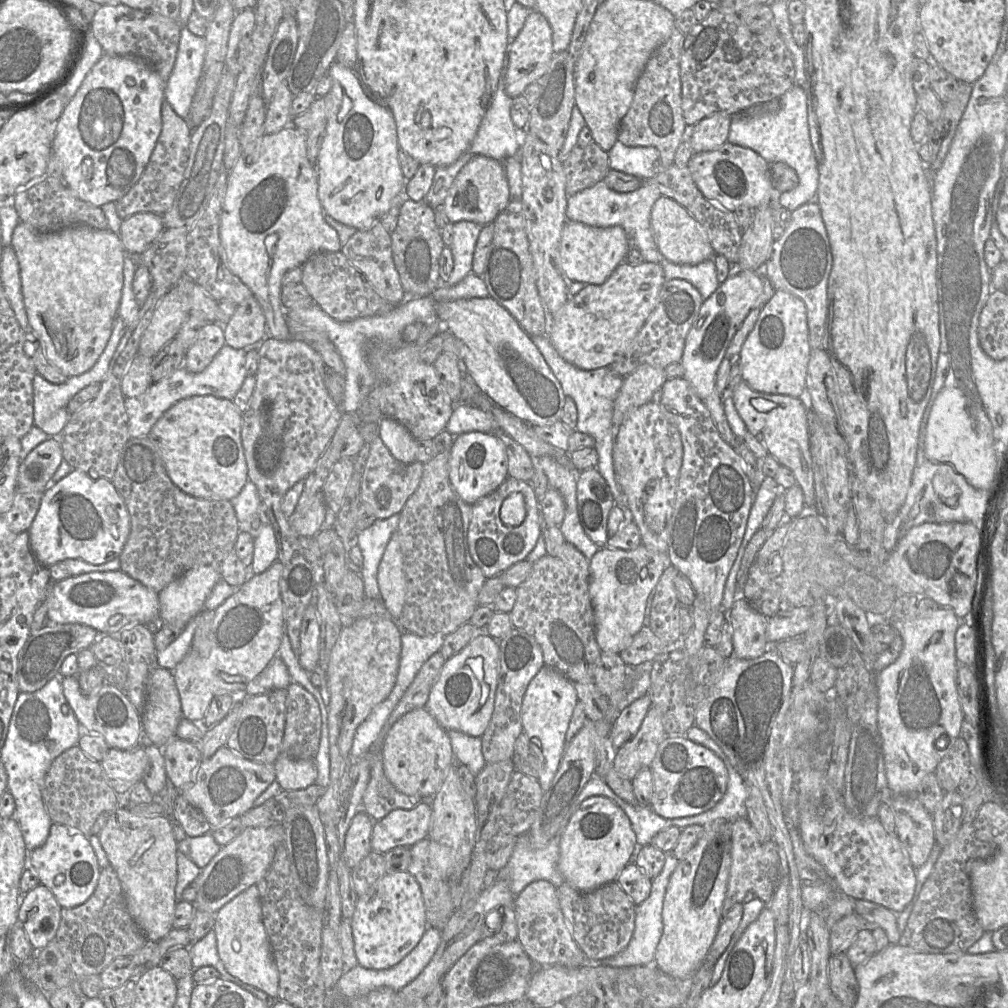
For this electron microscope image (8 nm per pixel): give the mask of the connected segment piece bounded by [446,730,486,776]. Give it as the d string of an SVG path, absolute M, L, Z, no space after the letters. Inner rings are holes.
M446 730L455 758L468 767L476 776L486 765L482 752L482 738L467 735L456 730Z

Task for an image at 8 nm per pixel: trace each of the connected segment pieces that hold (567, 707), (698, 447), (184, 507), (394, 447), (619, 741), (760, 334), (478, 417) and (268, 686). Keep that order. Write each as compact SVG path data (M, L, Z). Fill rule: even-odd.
M548 666L542 667L532 678L525 692L521 718L531 752L537 758L538 782L545 792L554 779L565 752L566 733L578 702L574 684L563 674Z
M672 378L665 381L661 390L662 398L659 403L661 411L680 432L683 445L682 466L669 520L669 559L671 566L689 580L696 595L702 596L711 615L722 610L725 583L743 540L756 495L744 471L742 458L735 447L721 438L708 408L692 384L685 378Z
M150 436L129 439L121 452L112 483L124 500L131 519L131 532L119 556L120 570L154 592L161 592L192 568L220 565L235 548L240 529L231 502L198 499L178 488L167 475L158 446Z
M382 417L378 422L378 436L398 461L404 464L417 461L417 439L397 420Z
M647 693L620 712L609 734L609 740L615 750L636 735L651 706L651 697Z
M775 290L762 307L753 329L742 345L739 360L742 379L758 392L806 396L806 375L811 350L805 303L794 294Z
M456 403L446 430L457 437L461 434L479 431L494 433L499 427L485 411L472 404Z
M274 657L268 666L246 687L248 696L264 694L275 689L287 689L291 683L289 671L282 659Z

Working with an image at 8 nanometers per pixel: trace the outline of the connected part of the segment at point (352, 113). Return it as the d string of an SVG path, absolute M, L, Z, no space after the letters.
M334 61L329 67L332 77L330 92L324 96L327 105L327 125L316 161L318 197L325 213L344 225L359 230L370 229L389 211L393 201L404 195L406 180L399 163L399 143L392 112L372 102L365 94L352 69Z

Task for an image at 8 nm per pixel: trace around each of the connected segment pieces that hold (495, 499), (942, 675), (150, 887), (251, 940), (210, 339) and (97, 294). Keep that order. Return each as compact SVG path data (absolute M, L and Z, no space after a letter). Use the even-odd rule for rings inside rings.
M508 477L494 492L472 505L467 542L473 561L481 568L486 579L498 576L525 560L541 534L541 508L530 482ZM512 493L522 494L527 508L524 521L517 526L505 525L500 518L502 503Z
M940 607L926 617L918 617L917 619L913 620L895 620L895 622L891 622L891 625L902 637L904 645L898 659L894 663L890 664L876 674L873 672L874 682L878 695L878 729L882 740L882 750L884 755L885 772L888 787L893 794L916 794L925 776L929 773L935 772L938 763L947 754L951 742L960 736L961 725L964 720L964 713L960 704L957 689L957 669L959 663L956 659L955 653L955 634L958 627L960 626L959 618L951 608ZM940 737L947 737L948 743L944 748L938 749L936 748L935 743Z
M118 806L98 834L109 865L116 872L126 907L148 941L158 941L171 929L176 906L177 841L166 816L140 816Z
M251 885L222 906L215 915L213 931L217 950L226 971L242 982L278 998L279 973L262 918L259 890Z
M216 322L206 324L186 351L184 367L192 373L201 373L225 345L224 328Z
M19 222L12 235L16 253L29 333L41 345L46 358L67 378L91 369L104 351L118 315L126 251L118 233L87 225L73 225L52 233L39 233L31 225Z

